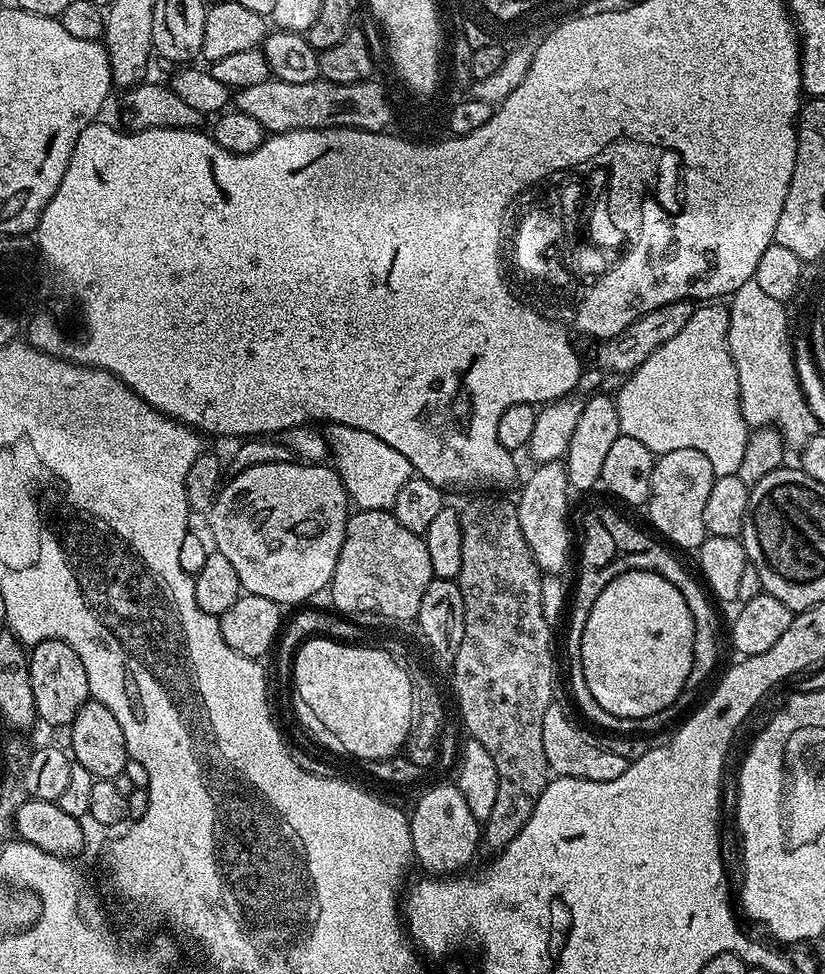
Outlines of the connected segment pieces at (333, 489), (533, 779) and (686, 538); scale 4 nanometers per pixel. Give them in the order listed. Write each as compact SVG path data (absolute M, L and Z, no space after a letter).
M303 462L263 464L236 472L233 477L212 508L211 543L215 551L226 554L234 565L244 592L270 598L281 606L300 606L311 601L311 596L318 595L323 588L325 591L332 583L350 515L348 492L335 467Z
M480 500L460 517L462 530L462 566L458 583L464 603L464 633L458 654L452 659L452 688L456 691L456 704L464 719L464 728L471 739L486 746L486 754L498 770L498 799L494 811L482 824L482 844L486 849L505 848L526 826L542 790L546 790L550 773L546 750L542 746L542 718L554 703L552 691L556 688L556 656L552 653L554 628L543 618L542 573L522 538L518 526L518 510L508 500Z
M698 450L665 452L653 463L646 511L653 526L657 528L655 531L669 545L699 549L700 543L706 539L702 514L706 510L710 486L716 478L706 454L698 454Z

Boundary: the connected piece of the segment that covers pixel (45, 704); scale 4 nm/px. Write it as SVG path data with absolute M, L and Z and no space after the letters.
M47 640L31 645L27 657L37 717L56 728L62 727L63 724L64 727L71 725L78 710L90 699L86 666L82 666L82 658L74 654L74 646L61 640Z

